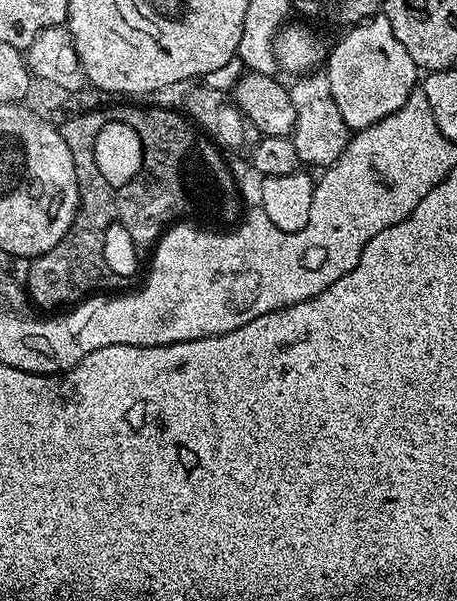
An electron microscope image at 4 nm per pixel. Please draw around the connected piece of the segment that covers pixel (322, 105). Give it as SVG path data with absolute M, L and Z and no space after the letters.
M309 71L298 76L294 81L297 82L291 85L291 92L297 122L293 125L291 136L295 143L295 151L306 166L309 164L328 167L339 159L339 155L347 147L351 136L351 130L347 127L347 123L331 95L329 74L325 71Z

